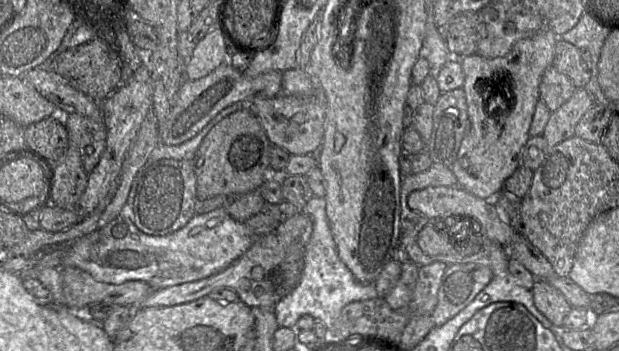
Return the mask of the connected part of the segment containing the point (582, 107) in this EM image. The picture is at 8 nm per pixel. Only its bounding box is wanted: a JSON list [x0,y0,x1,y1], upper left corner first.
[542,88,594,148]

